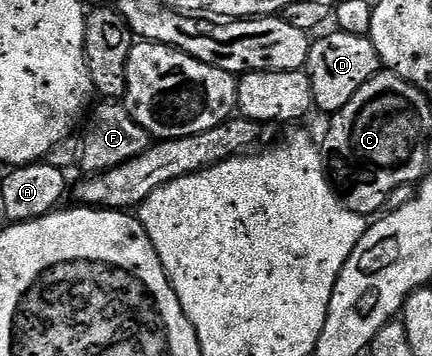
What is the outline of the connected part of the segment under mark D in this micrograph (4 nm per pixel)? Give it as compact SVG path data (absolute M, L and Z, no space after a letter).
M331 31L331 36L323 40L315 39L310 46L310 56L306 60L305 71L312 82L314 108L317 111L333 114L348 106L350 99L383 67L381 58L376 54L376 46L369 36L357 36L347 32Z

